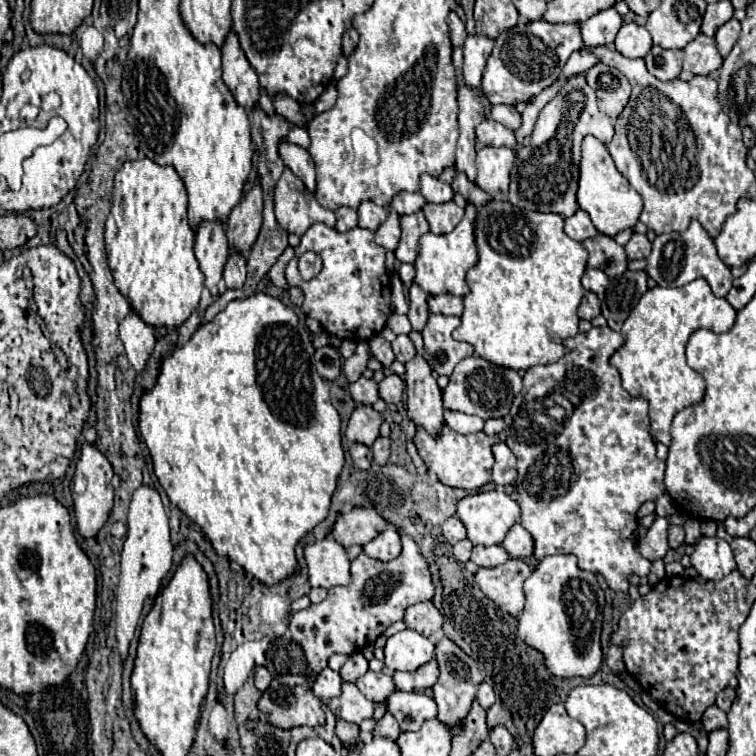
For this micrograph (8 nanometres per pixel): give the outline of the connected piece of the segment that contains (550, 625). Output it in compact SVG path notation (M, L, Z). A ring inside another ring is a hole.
M560 554L546 556L538 562L534 574L524 582L526 608L518 616L518 636L532 648L544 654L546 668L556 678L590 678L598 672L602 664L602 648L600 648L600 632L602 632L602 612L604 612L605 595L596 582L592 572L584 572L576 564L576 556Z

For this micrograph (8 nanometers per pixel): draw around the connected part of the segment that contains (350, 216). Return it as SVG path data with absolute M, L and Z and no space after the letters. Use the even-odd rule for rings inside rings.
M338 208L336 210L336 216L338 216L338 222L336 222L336 230L338 232L346 232L346 230L350 230L350 228L354 228L356 224L358 224L358 218L356 218L356 210L352 210L352 208Z

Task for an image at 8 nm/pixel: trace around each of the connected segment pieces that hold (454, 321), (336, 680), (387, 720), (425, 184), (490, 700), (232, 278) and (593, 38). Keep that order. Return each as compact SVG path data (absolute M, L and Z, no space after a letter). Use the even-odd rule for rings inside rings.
M430 314L422 330L424 358L430 364L430 368L438 374L450 376L462 358L474 354L474 348L468 342L456 342L452 338L452 330L458 326L460 326L458 316Z
M328 666L316 676L314 684L312 684L312 692L322 698L322 700L330 700L334 696L340 694L340 686L342 686L342 676L334 670L330 670Z
M384 714L376 722L376 726L372 730L372 736L384 736L384 738L390 738L390 740L396 740L398 734L400 734L400 726L396 724L396 720L394 720L392 714Z
M428 174L422 176L422 188L420 188L420 194L426 198L426 202L436 202L436 204L448 202L448 200L452 200L452 196L454 196L450 184L442 182L440 178L428 176Z
M484 682L484 684L478 688L476 700L480 702L480 706L482 706L482 708L486 708L486 710L488 710L488 708L490 708L490 706L492 706L492 704L494 704L496 701L496 696L494 696L494 690L492 690L492 686Z
M232 252L224 266L224 280L228 288L242 288L246 282L246 256L240 252Z
M616 8L602 10L594 16L590 16L582 24L582 38L586 46L600 46L600 44L612 44L618 30L622 26L622 16L616 12Z

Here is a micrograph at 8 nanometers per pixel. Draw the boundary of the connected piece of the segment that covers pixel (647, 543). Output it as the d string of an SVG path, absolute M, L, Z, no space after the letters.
M656 516L654 524L648 528L648 534L638 542L638 550L646 560L654 562L658 558L664 558L667 550L669 549L668 544L668 518L660 518Z

